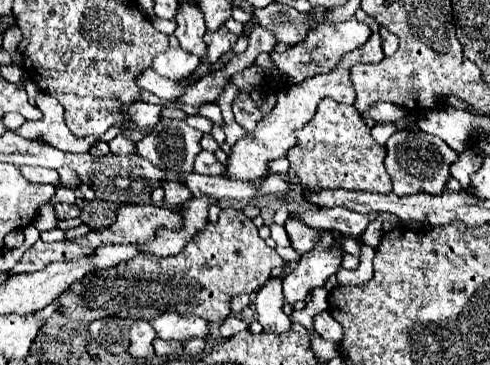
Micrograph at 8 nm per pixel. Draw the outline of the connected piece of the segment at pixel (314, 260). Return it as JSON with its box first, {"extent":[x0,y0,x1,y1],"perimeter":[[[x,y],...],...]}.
{"extent":[284,232,342,304],"perimeter":[[[324,232],[322,242],[308,254],[302,254],[296,268],[284,276],[284,302],[294,304],[304,300],[308,292],[316,286],[324,286],[328,276],[336,274],[342,258],[332,256],[328,248],[332,246],[332,234]]]}

